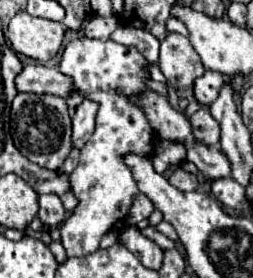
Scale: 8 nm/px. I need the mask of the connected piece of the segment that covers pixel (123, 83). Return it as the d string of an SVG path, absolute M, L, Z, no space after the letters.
M78 37L72 39L64 53L58 69L74 77L76 91L66 97L68 107L76 107L78 101L92 99L100 103L96 117L96 131L90 141L82 147L80 163L70 175L72 193L80 199L80 205L72 211L66 223L60 227L62 245L68 257L80 257L94 253L102 235L112 229L118 219L128 215L128 207L138 195L138 185L130 177L130 169L122 165L122 153L142 153L150 155L154 131L150 129L146 115L136 105L130 105L130 95L142 93L146 89L148 73L144 71L146 61L134 47L118 45L114 41L100 41Z

